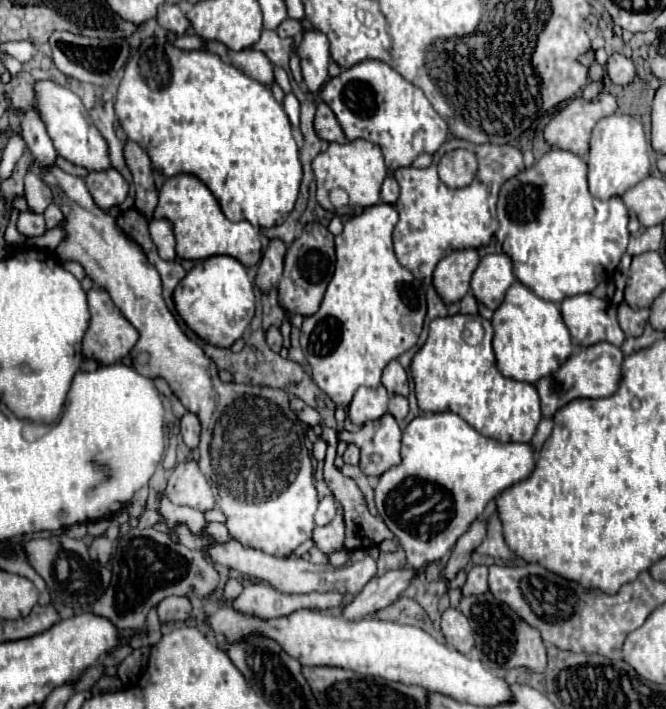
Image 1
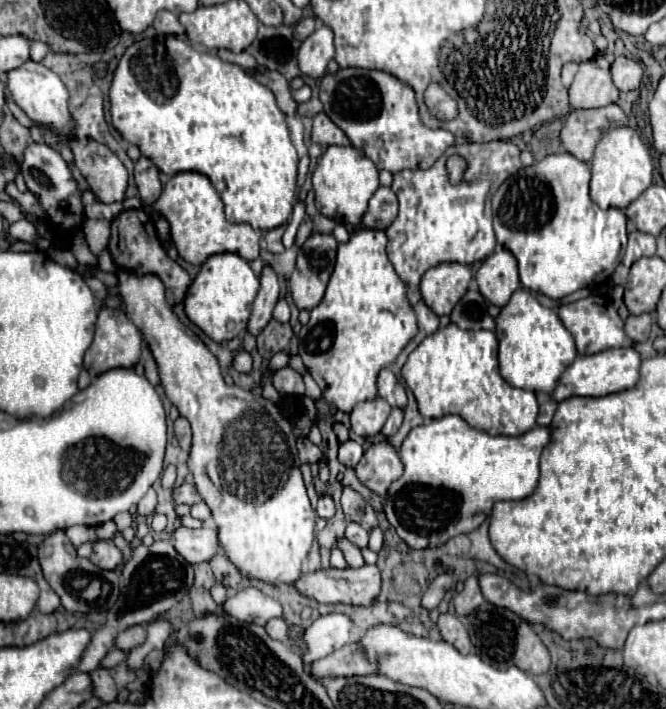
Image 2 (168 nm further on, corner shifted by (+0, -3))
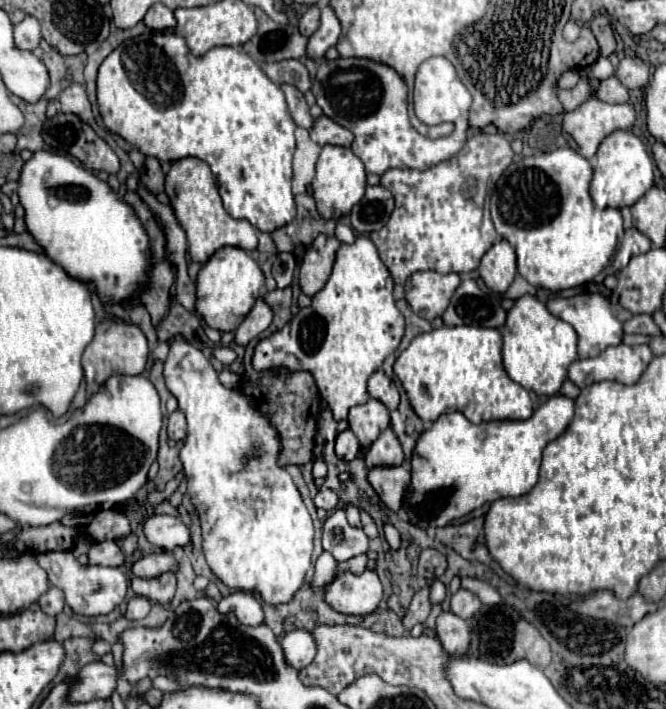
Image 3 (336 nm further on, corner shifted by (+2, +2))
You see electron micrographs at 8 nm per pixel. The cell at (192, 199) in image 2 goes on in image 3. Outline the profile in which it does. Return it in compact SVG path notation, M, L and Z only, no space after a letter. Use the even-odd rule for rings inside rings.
M181 158L171 164L171 170L165 180L165 192L171 198L173 212L187 234L189 252L195 262L205 264L213 252L223 246L237 246L243 250L257 248L257 228L253 228L247 220L235 220L223 208L221 196L217 192L217 182L211 174L211 168L199 158Z

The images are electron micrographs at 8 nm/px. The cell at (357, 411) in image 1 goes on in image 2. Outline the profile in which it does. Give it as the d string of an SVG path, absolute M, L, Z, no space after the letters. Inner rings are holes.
M375 397L371 401L361 401L351 411L351 429L363 437L377 435L383 429L389 413L391 413L391 405L387 405L387 401L383 401L383 397Z

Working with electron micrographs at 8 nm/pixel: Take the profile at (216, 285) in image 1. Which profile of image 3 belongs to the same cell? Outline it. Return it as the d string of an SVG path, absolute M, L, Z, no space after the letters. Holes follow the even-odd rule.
M225 246L209 258L197 276L197 312L211 328L219 332L233 332L261 296L263 286L265 276L259 264L245 250Z

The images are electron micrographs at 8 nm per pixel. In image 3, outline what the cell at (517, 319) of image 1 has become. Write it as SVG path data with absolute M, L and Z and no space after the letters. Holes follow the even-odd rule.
M531 294L521 296L507 312L503 334L503 366L511 380L537 395L553 396L567 378L567 368L577 360L577 332L571 324L553 316L547 306Z

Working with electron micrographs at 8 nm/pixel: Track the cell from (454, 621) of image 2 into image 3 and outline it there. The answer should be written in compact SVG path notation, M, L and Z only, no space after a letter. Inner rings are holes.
M453 612L437 616L437 638L449 656L465 656L469 650L469 626Z

